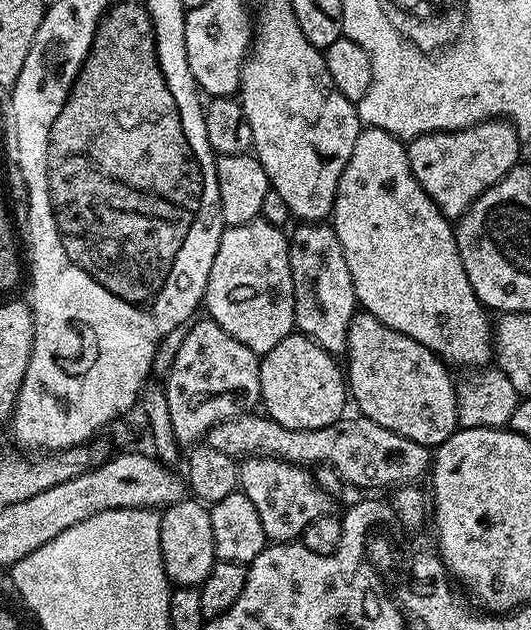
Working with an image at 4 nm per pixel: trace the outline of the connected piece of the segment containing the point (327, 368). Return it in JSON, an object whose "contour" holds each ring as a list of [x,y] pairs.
{"contour":[[[294,332],[279,340],[279,344],[260,359],[264,413],[283,424],[283,428],[296,430],[327,428],[333,422],[340,422],[346,413],[347,378],[342,367],[341,370],[337,367],[337,362],[334,355],[303,333]]]}

